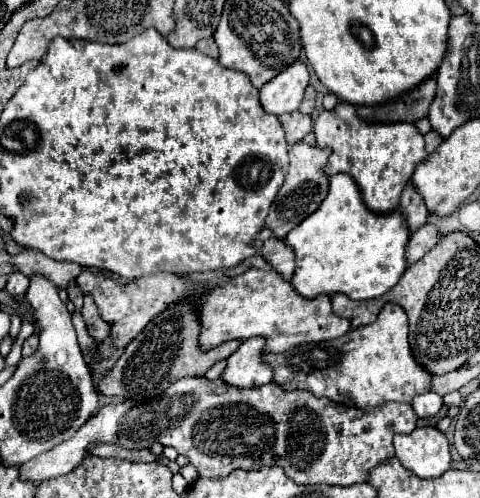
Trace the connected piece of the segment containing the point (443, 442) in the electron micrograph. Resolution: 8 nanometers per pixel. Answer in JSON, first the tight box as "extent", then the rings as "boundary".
{"extent":[393,427,449,479],"boundary":[[[421,427],[407,435],[395,435],[393,445],[401,465],[423,479],[435,479],[449,469],[449,443],[435,427]]]}

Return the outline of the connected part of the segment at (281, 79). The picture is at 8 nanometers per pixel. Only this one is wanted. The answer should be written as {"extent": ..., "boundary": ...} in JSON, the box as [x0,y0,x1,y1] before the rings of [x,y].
{"extent":[259,61,309,115],"boundary":[[[295,61],[275,79],[259,89],[261,105],[271,115],[283,115],[297,111],[303,99],[303,93],[309,85],[309,71],[301,61]]]}

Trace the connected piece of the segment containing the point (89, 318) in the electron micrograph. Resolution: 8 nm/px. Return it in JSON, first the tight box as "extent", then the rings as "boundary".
{"extent":[83,297,109,343],"boundary":[[[85,297],[85,305],[83,305],[83,319],[85,319],[87,333],[89,333],[97,343],[103,343],[103,341],[109,337],[109,325],[107,325],[105,321],[101,321],[93,297]]]}

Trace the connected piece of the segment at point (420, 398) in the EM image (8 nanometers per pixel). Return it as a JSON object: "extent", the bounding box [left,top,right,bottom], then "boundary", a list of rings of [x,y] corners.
{"extent":[411,391,443,417],"boundary":[[[429,391],[429,393],[421,393],[413,399],[411,403],[413,411],[417,417],[433,417],[439,413],[439,409],[443,407],[443,401],[441,401],[441,395]]]}

